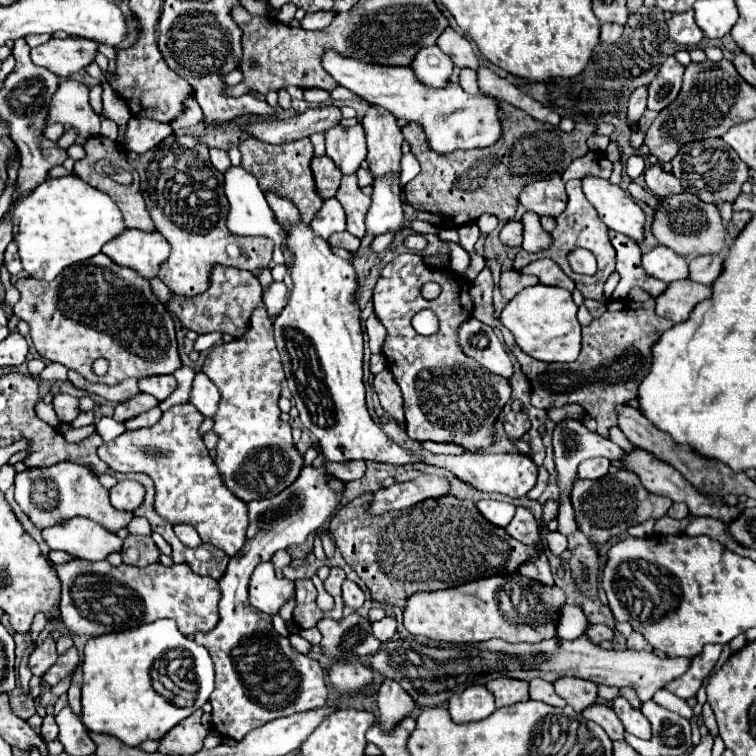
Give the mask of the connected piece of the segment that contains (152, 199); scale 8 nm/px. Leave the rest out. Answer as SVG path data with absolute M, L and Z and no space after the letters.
M169 135L159 147L153 147L151 151L137 155L127 153L127 161L133 169L137 169L141 177L141 191L143 199L147 203L147 211L155 223L155 227L163 233L163 237L171 245L171 255L165 263L159 267L159 279L177 295L197 295L209 287L209 273L215 263L247 269L257 275L257 269L267 265L271 261L273 253L273 241L263 237L237 237L227 231L227 211L229 203L223 193L223 173L215 171L215 167L209 161L209 147L201 143L197 137L191 135Z

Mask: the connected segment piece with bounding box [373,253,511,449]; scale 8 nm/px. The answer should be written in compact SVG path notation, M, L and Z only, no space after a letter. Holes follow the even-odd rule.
M415 253L397 255L381 271L373 291L373 307L387 329L383 355L403 391L407 435L417 441L457 443L465 449L491 445L493 423L511 395L511 385L501 375L487 371L463 355L457 345L457 329L473 311L469 281L451 269L427 267ZM427 281L435 281L443 287L435 301L425 301L421 295L421 287ZM421 309L431 309L439 317L441 327L435 335L425 337L413 329L411 319Z

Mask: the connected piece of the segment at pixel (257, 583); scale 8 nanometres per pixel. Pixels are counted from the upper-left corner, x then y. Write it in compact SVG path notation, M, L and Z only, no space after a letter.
M261 563L249 581L249 603L269 615L277 613L281 605L293 595L295 585L289 579L277 579L271 563Z

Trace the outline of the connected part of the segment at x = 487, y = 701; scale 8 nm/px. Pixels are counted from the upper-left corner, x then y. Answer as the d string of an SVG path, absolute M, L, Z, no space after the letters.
M471 685L449 699L449 715L455 723L481 721L495 711L495 699L483 685Z

